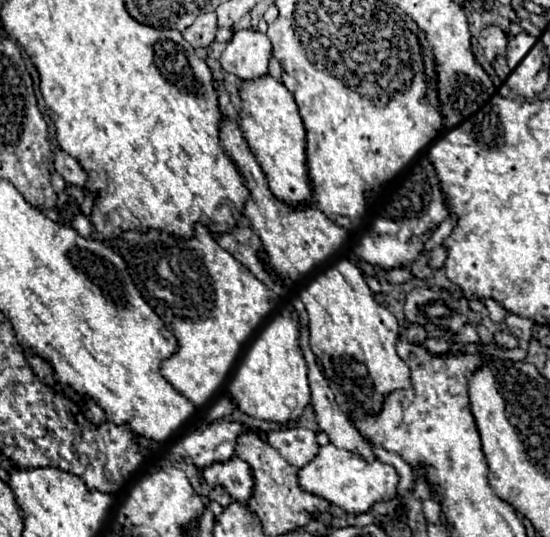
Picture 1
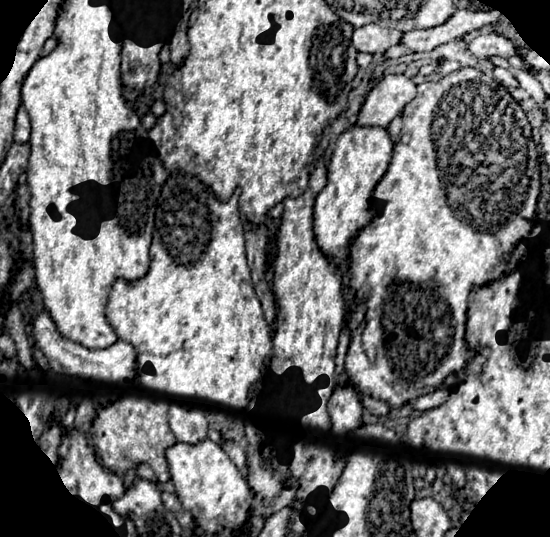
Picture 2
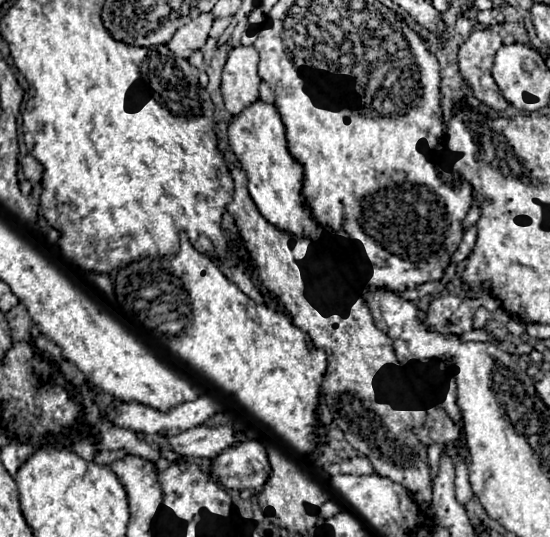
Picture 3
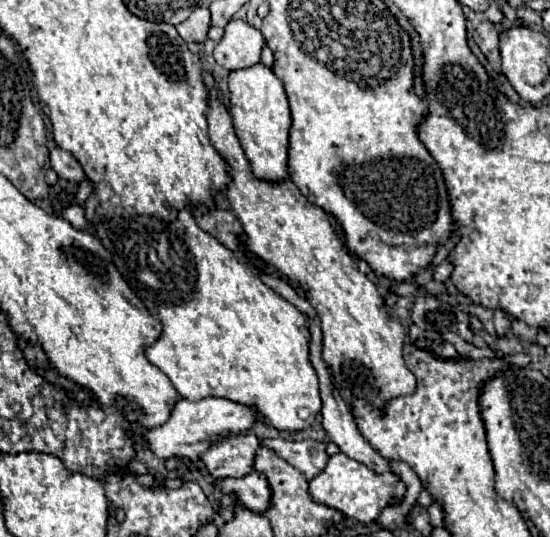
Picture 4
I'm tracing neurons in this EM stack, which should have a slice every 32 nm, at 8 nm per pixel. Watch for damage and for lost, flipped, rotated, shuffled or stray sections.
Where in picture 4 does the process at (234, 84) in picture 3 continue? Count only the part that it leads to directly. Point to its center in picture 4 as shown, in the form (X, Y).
(242, 48)

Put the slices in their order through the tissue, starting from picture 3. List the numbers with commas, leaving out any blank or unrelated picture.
3, 2, 1, 4

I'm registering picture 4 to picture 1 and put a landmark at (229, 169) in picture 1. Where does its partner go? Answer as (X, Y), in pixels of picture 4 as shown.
(217, 158)

